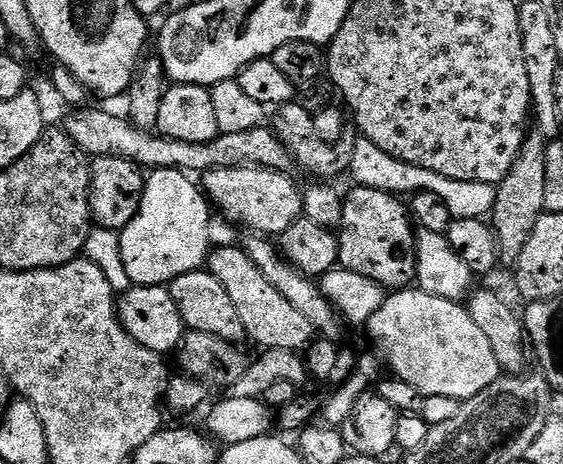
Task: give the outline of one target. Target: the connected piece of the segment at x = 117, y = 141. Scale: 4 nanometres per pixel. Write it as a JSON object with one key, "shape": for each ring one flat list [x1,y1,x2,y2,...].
{"shape":[[76,108,71,111,62,129,69,134,92,158,125,158,135,162,141,168,153,170,183,170,185,172,203,172,217,170,227,166,265,166,271,170,287,171,293,165,292,155,281,144,276,131,267,125,250,128,250,132,220,133,214,140,206,144,186,144,186,140,165,138,159,132,140,130,132,125,127,117,119,118,108,110,88,110]]}

